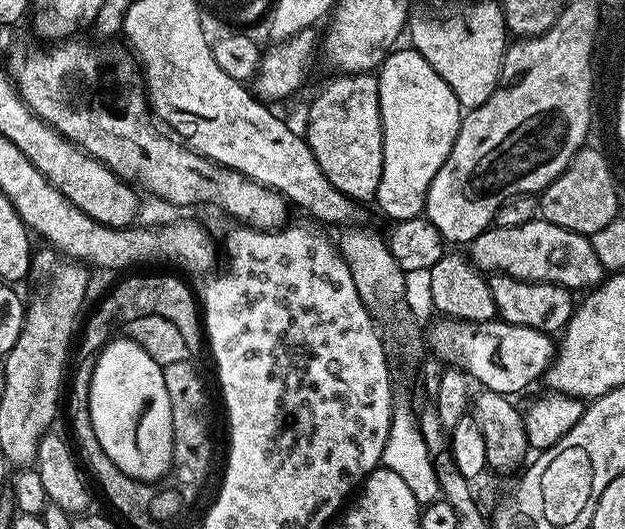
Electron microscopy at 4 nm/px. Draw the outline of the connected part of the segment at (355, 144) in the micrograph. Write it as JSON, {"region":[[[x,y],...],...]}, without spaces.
{"region":[[[370,72],[335,79],[311,106],[310,127],[304,130],[304,137],[328,184],[355,202],[365,204],[377,195],[384,160],[378,80]]]}

